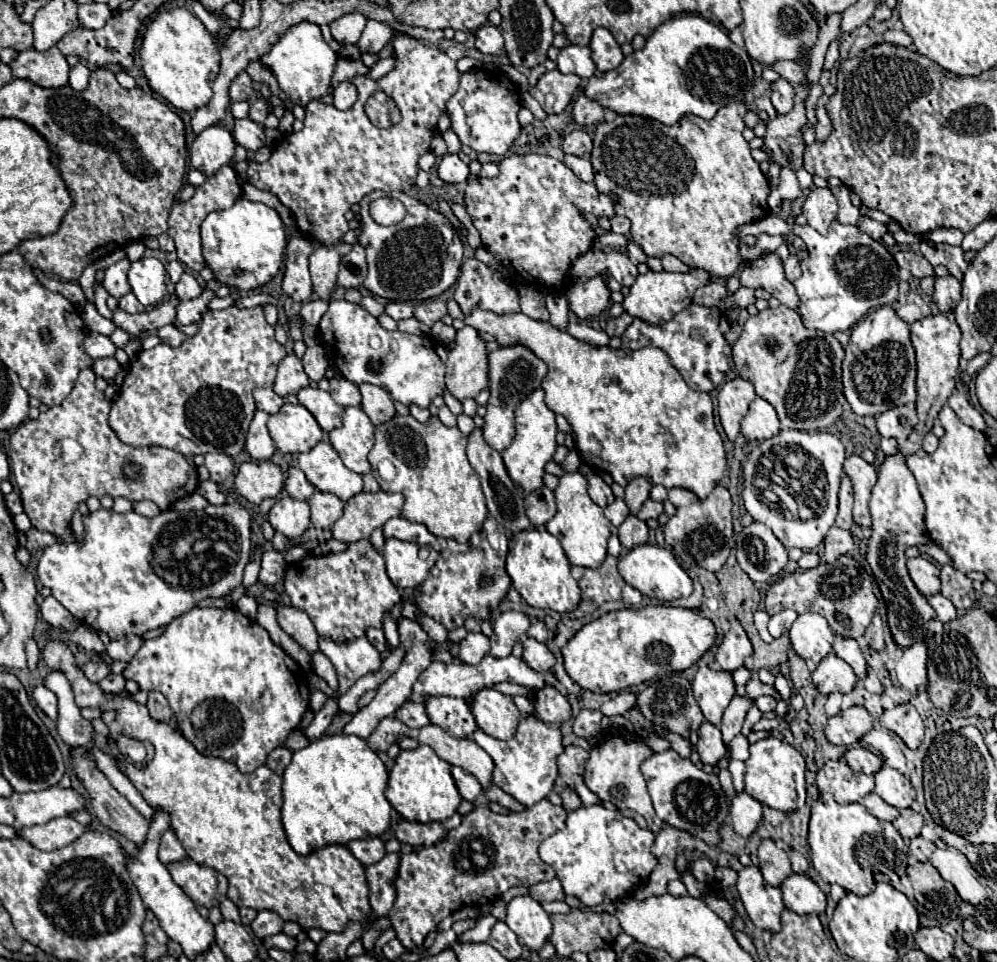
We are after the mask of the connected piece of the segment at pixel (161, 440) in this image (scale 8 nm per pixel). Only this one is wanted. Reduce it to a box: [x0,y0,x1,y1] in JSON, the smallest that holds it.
[109,306,287,456]

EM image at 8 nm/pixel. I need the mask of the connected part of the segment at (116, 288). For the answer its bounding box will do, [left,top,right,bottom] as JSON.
[101,258,131,298]

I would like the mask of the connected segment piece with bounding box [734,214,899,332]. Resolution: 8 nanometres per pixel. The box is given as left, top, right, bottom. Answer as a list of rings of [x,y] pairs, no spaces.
[[[769,214],[763,219],[749,225],[739,227],[734,234],[739,238],[746,235],[801,236],[807,244],[809,256],[801,260],[801,276],[793,282],[797,296],[799,296],[799,314],[809,330],[821,332],[845,332],[853,324],[857,324],[871,308],[879,308],[883,304],[891,304],[897,298],[897,284],[899,284],[899,270],[893,258],[893,272],[891,272],[891,252],[857,226],[833,222],[829,232],[823,236],[809,225],[800,226],[789,224],[781,215]]]

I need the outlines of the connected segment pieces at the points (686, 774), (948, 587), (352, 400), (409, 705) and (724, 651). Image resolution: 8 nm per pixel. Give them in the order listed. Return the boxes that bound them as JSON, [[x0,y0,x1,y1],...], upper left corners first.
[[641,752,729,832],[941,566,975,610],[329,378,361,406],[395,702,429,728],[717,618,751,672]]

